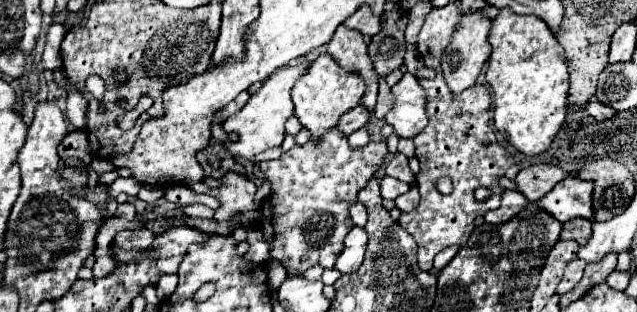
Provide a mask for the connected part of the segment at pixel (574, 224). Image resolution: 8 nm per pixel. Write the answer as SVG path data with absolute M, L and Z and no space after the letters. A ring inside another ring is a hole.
M574 218L574 220L564 224L560 238L562 240L576 240L582 246L582 244L586 244L590 240L590 230L592 230L592 224L588 220Z

